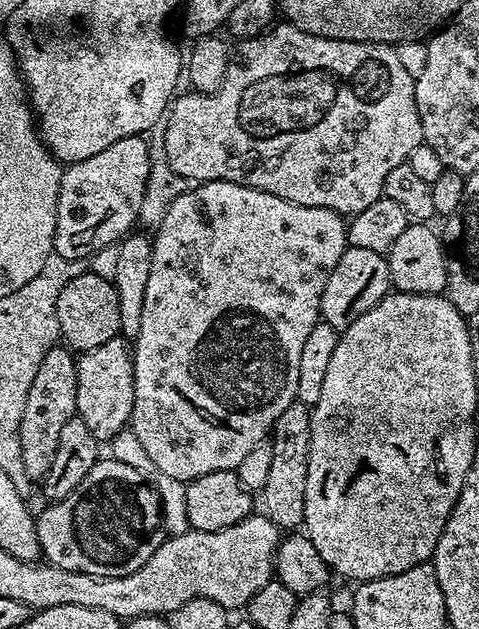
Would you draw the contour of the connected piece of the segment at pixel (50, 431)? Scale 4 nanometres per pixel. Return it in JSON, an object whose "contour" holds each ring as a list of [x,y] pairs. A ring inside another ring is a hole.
{"contour":[[[57,345],[48,351],[38,373],[34,373],[34,381],[30,385],[28,396],[18,415],[20,463],[30,478],[37,481],[47,479],[54,465],[54,457],[58,454],[58,440],[62,437],[62,425],[66,425],[66,421],[70,421],[75,415],[76,359],[71,350]]]}

